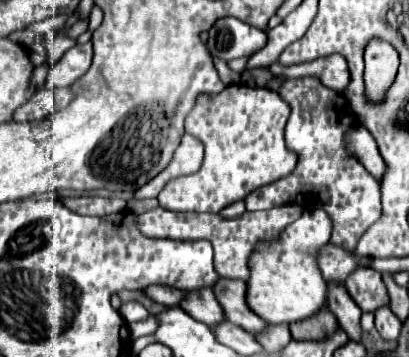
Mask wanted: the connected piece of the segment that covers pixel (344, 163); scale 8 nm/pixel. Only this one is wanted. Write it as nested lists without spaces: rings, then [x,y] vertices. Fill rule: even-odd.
[[[310,76],[286,80],[278,94],[292,106],[292,114],[286,124],[286,146],[298,154],[298,170],[250,192],[244,200],[246,210],[270,210],[274,206],[294,202],[304,208],[328,210],[328,216],[334,222],[332,242],[352,250],[364,230],[382,216],[378,180],[374,180],[364,166],[344,150],[344,132],[356,124],[356,114],[352,112],[346,96],[336,94]]]

